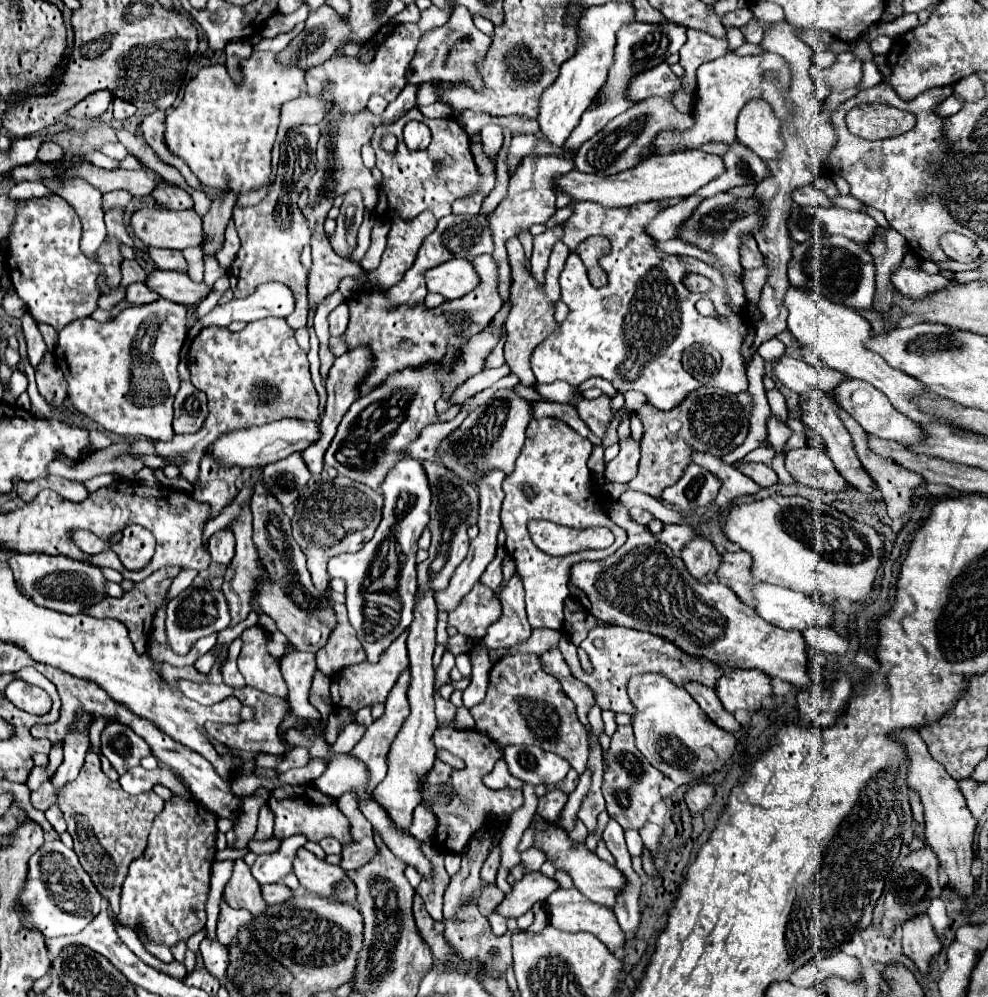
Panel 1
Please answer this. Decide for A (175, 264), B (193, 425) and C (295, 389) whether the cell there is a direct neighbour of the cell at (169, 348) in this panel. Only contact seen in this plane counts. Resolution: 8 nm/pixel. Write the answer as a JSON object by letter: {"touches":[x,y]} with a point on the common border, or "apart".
{"A":"apart","B":{"touches":[174,397]},"C":{"touches":[165,441]}}

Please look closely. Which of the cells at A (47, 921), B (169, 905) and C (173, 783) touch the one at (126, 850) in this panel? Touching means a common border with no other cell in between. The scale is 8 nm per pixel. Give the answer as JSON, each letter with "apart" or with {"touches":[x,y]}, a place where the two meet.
{"A":{"touches":[88,875]},"B":{"touches":[137,858]},"C":{"touches":[129,792]}}

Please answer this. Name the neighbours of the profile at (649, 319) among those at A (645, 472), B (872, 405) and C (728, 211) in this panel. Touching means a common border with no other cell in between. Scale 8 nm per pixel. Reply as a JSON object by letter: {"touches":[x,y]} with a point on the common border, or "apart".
{"A":{"touches":[694,391]},"B":"apart","C":{"touches":[727,291]}}

